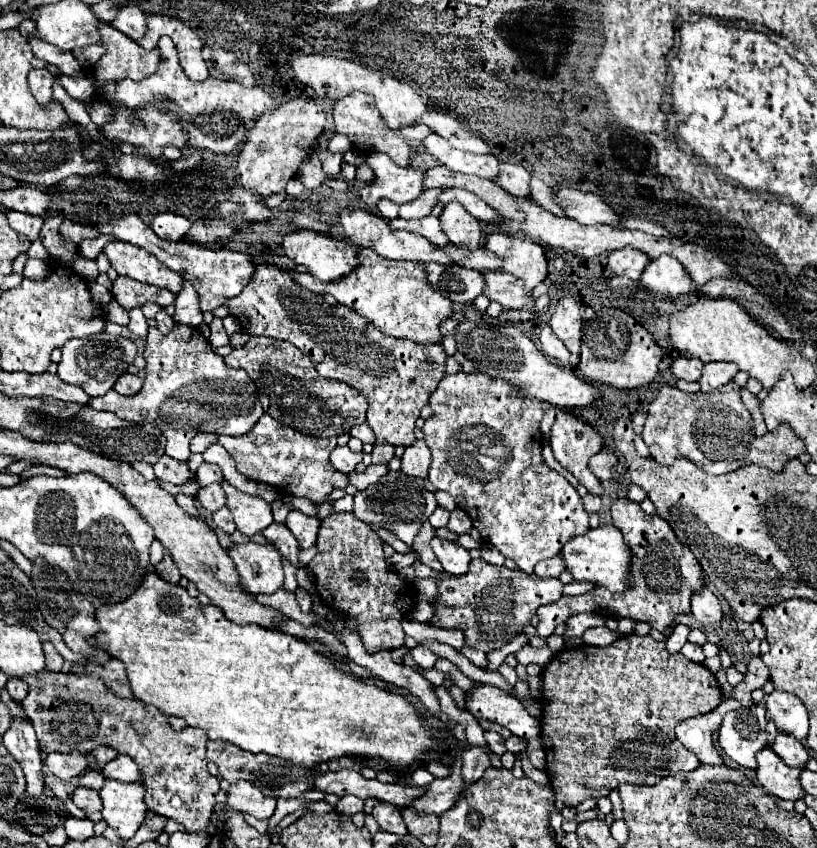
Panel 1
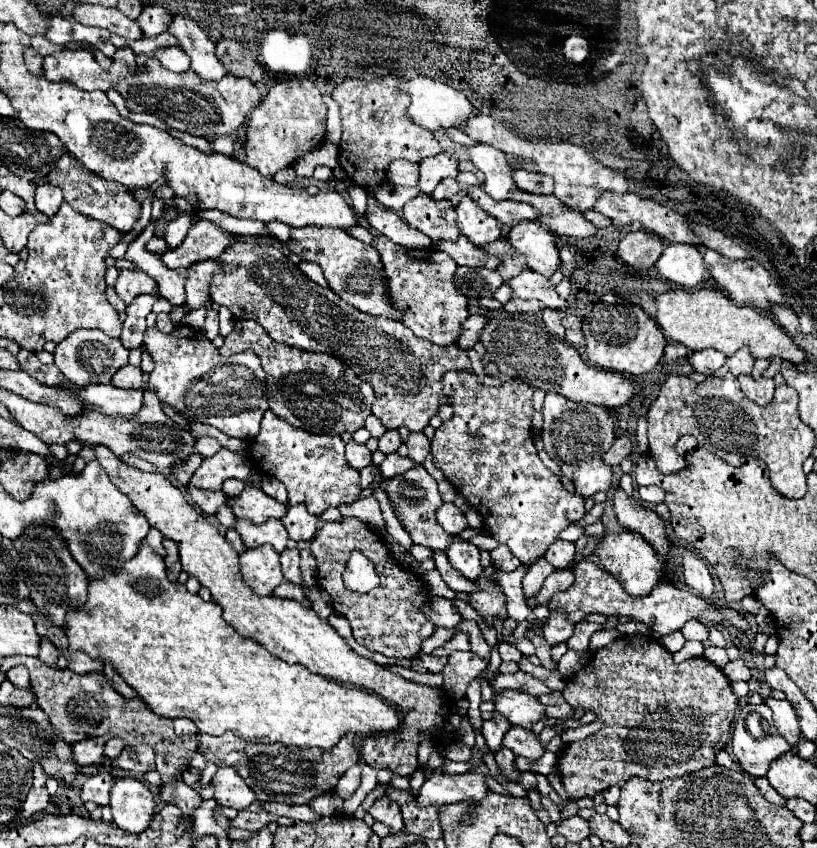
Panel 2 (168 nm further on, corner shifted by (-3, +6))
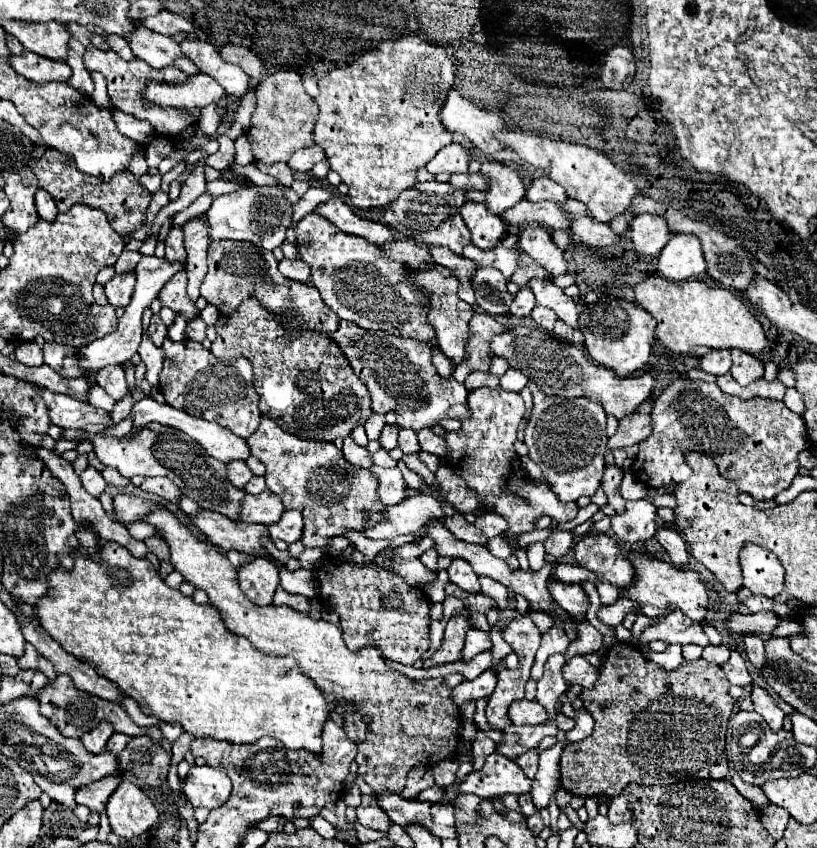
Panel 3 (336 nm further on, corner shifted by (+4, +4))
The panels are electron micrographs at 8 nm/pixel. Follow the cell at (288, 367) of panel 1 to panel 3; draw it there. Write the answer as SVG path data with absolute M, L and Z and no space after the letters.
M255 298L241 302L233 314L219 316L215 330L217 340L211 352L219 360L243 356L251 362L259 410L263 416L273 418L285 432L305 440L333 442L335 438L347 438L355 426L369 420L369 392L329 336L321 332L289 332L281 324L281 316L265 310Z

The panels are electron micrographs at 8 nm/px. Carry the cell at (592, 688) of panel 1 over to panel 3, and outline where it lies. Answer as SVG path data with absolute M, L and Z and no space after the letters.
M629 644L609 648L615 656L605 656L599 680L591 690L583 690L583 706L595 720L591 736L568 744L561 754L561 786L575 796L613 798L631 782L669 786L681 780L725 780L729 774L725 756L725 732L735 700L729 696L729 680L721 666L703 658L681 662L675 670L665 670L647 662L643 654Z

